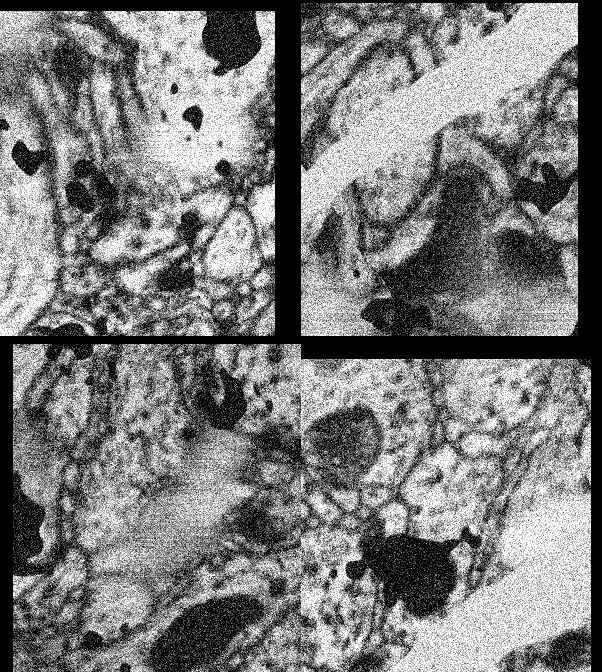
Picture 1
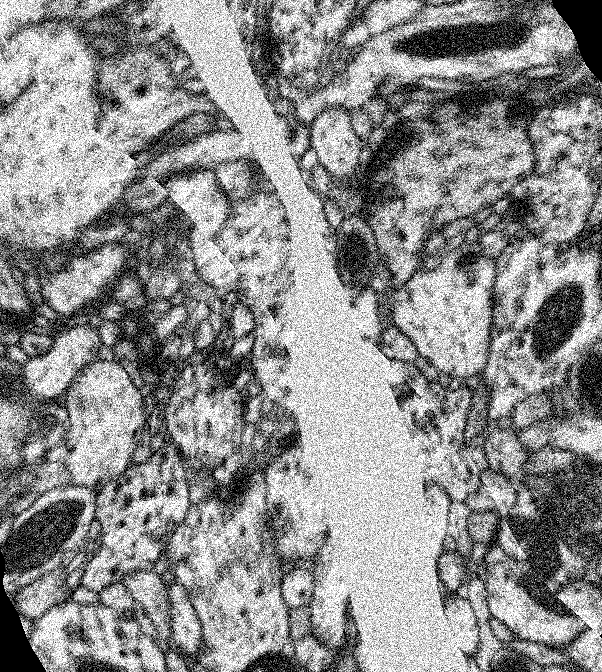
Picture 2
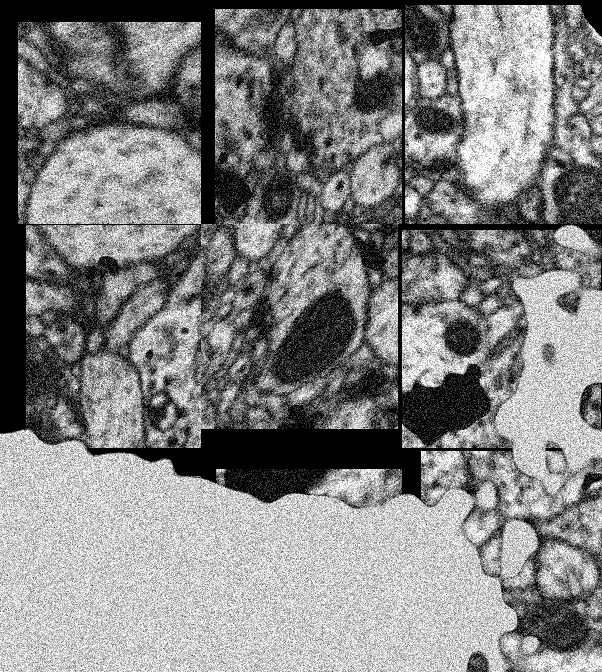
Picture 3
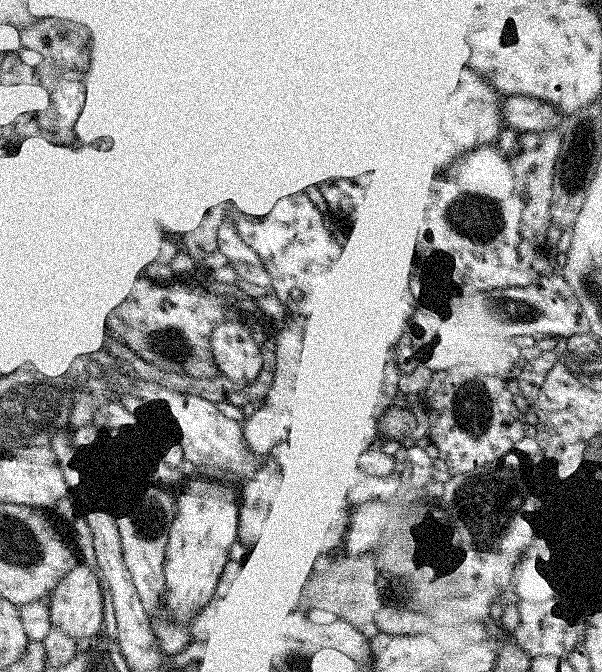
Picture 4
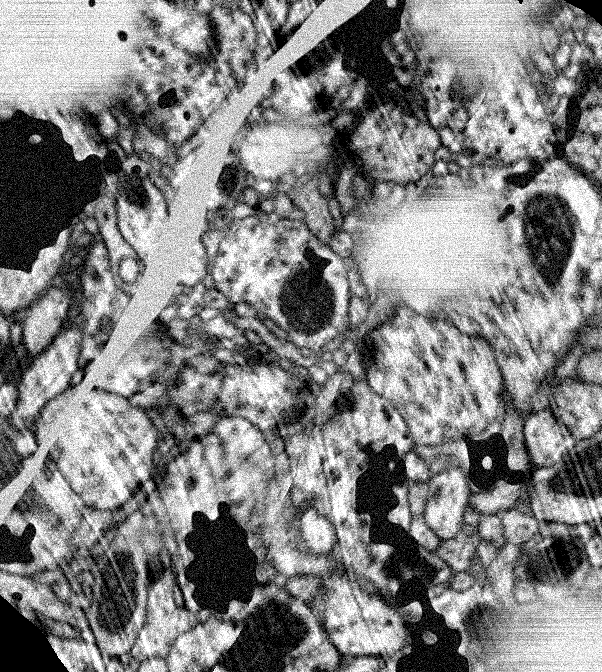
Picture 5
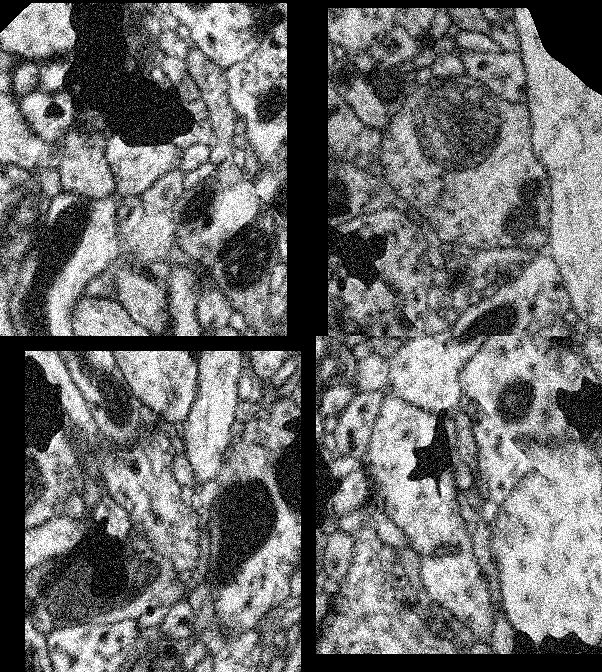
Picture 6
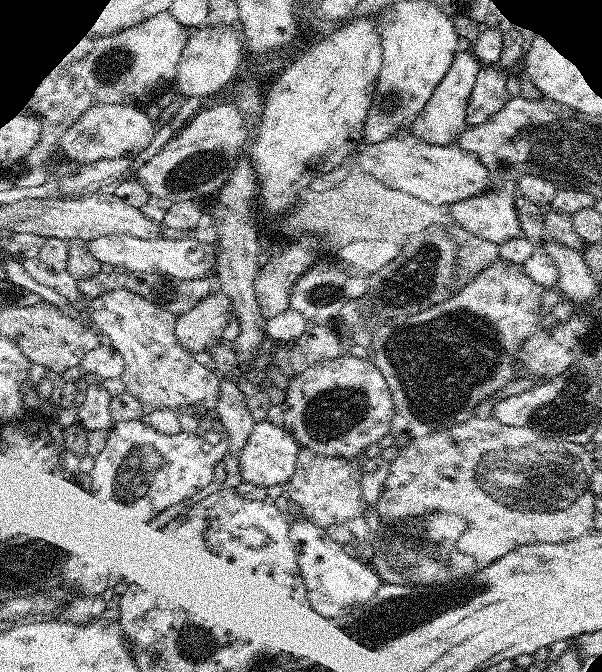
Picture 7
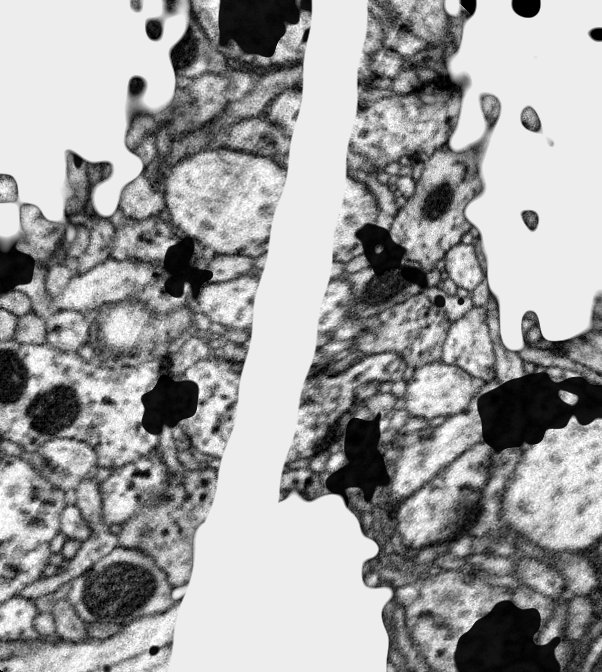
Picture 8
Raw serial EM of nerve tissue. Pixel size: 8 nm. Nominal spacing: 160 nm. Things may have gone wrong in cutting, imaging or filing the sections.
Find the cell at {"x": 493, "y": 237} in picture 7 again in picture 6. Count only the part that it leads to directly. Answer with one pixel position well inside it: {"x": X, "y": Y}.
{"x": 137, "y": 160}

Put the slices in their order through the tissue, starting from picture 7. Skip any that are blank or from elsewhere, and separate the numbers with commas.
7, 4, 6, 1, 8, 2, 5, 3

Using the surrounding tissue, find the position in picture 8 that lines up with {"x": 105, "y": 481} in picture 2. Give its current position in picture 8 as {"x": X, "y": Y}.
{"x": 177, "y": 539}

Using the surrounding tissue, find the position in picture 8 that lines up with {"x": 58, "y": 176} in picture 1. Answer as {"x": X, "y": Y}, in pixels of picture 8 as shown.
{"x": 444, "y": 600}

